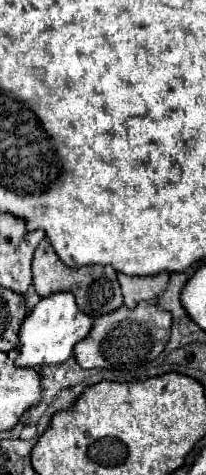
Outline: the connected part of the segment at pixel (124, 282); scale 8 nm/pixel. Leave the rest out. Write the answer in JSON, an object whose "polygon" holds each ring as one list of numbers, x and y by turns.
{"polygon":[[118,273,118,281,122,285,124,293,124,305,126,307,136,307,140,301,152,301,162,293,162,287,166,287,168,273,158,273,158,275,140,275,140,277,130,277]]}

